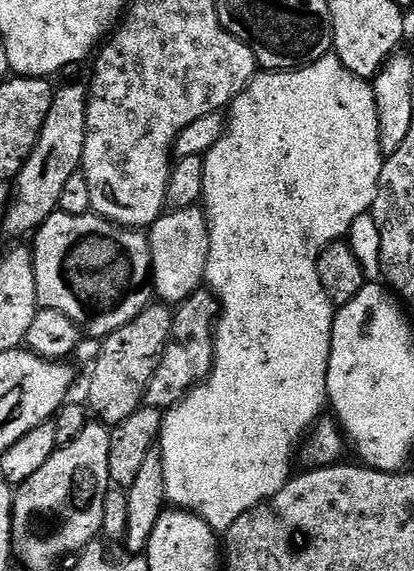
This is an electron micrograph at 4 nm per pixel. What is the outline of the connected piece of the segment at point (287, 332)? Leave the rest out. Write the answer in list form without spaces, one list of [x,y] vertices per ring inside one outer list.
[[[330,52],[322,60],[301,66],[299,70],[260,72],[248,83],[242,93],[233,100],[226,110],[224,135],[204,155],[204,197],[203,209],[208,215],[210,232],[210,256],[206,264],[204,281],[207,289],[216,295],[220,304],[220,316],[214,327],[216,358],[212,361],[212,371],[200,385],[189,390],[177,406],[164,414],[164,426],[160,429],[158,447],[161,450],[162,472],[165,473],[165,496],[177,510],[187,510],[197,514],[210,528],[217,532],[227,532],[246,512],[258,504],[273,498],[289,478],[293,477],[292,457],[297,457],[298,447],[306,435],[316,425],[328,406],[328,365],[332,351],[332,323],[334,303],[328,299],[318,280],[318,260],[320,251],[329,244],[345,237],[344,233],[371,211],[378,184],[382,176],[385,155],[380,148],[378,136],[378,112],[376,111],[376,91],[365,79],[350,72],[340,63],[335,53]]]

